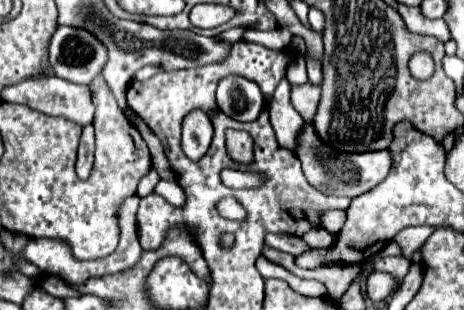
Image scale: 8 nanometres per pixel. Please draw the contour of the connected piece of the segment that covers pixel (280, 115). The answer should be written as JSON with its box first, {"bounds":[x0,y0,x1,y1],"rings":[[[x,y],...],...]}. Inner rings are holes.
{"bounds":[269,80,305,152],"rings":[[[283,80],[281,86],[277,86],[269,102],[269,114],[271,114],[271,124],[275,128],[277,142],[281,144],[281,148],[295,152],[299,146],[299,136],[305,128],[305,120],[299,116],[299,112],[291,104],[289,88],[291,86],[287,80]]]}

